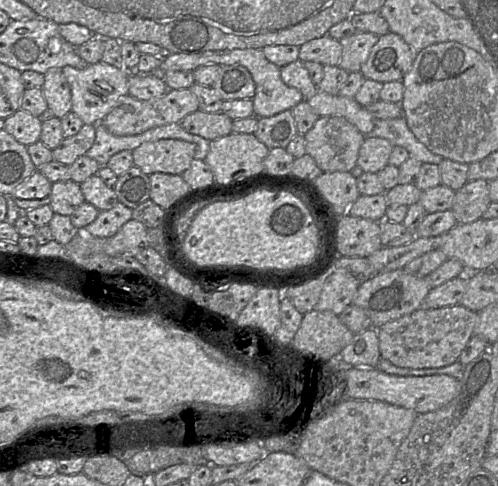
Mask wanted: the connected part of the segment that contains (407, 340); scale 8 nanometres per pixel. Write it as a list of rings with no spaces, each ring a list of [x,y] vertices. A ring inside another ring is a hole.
[[[457,304],[435,309],[418,308],[377,329],[381,358],[403,368],[441,368],[457,362],[474,335],[477,312]]]

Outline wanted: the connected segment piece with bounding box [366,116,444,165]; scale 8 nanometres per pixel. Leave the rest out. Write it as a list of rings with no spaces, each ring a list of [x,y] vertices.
[[[403,116],[394,119],[377,119],[366,137],[387,139],[393,146],[405,148],[409,156],[421,163],[438,165],[444,158],[428,150],[408,128]]]

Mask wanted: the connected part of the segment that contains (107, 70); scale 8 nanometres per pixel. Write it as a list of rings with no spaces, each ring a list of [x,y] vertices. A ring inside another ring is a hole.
[[[104,62],[88,64],[84,68],[65,66],[60,68],[66,77],[71,91],[71,112],[77,115],[84,124],[100,123],[113,108],[120,97],[128,95],[128,81],[131,72],[116,68]]]

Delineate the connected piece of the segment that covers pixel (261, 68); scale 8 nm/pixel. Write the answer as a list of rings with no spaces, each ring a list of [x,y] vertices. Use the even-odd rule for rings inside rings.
[[[240,49],[240,50],[230,50],[230,51],[216,51],[216,52],[204,52],[202,54],[168,54],[165,58],[161,60],[160,65],[153,71],[149,73],[139,73],[139,74],[152,74],[163,80],[164,74],[168,71],[194,71],[198,67],[217,64],[217,65],[240,65],[248,70],[251,77],[255,83],[255,93],[252,98],[253,103],[253,116],[271,117],[283,111],[291,111],[296,105],[304,100],[302,93],[292,87],[287,86],[281,79],[280,67],[270,62],[264,55],[261,49]]]

